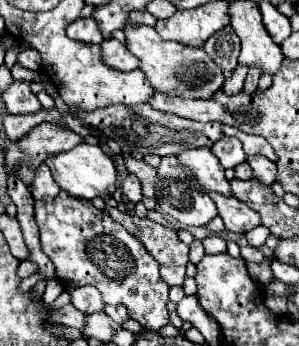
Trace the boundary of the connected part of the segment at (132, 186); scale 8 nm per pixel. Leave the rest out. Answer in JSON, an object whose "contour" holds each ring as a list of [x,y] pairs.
{"contour":[[[127,175],[127,179],[121,185],[121,191],[123,191],[123,197],[127,197],[131,203],[139,203],[143,197],[141,195],[141,183],[137,181],[135,175]]]}

